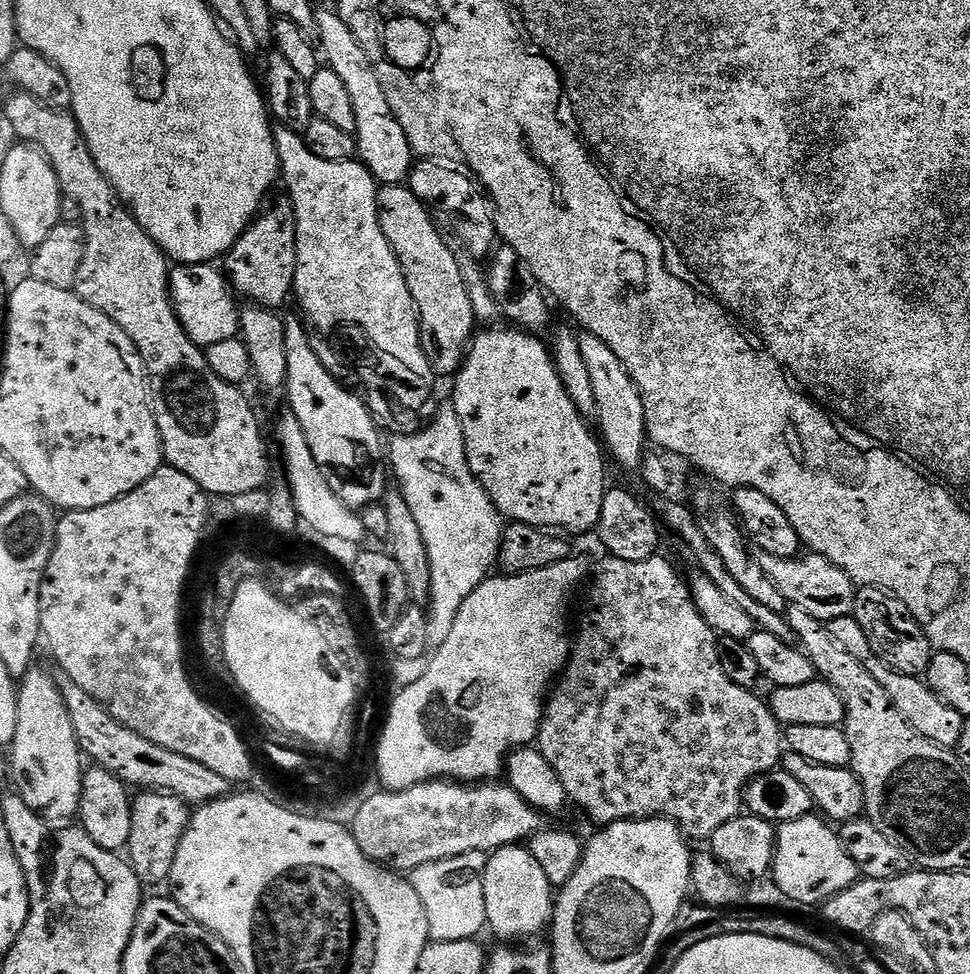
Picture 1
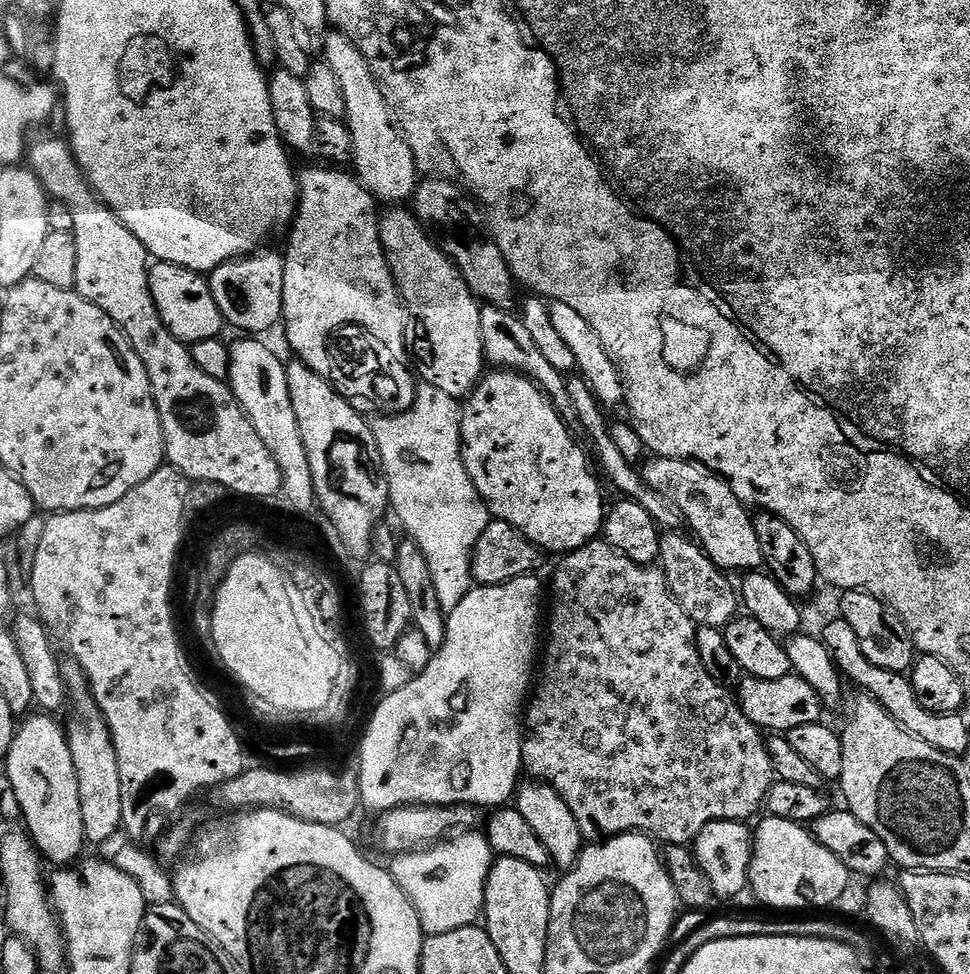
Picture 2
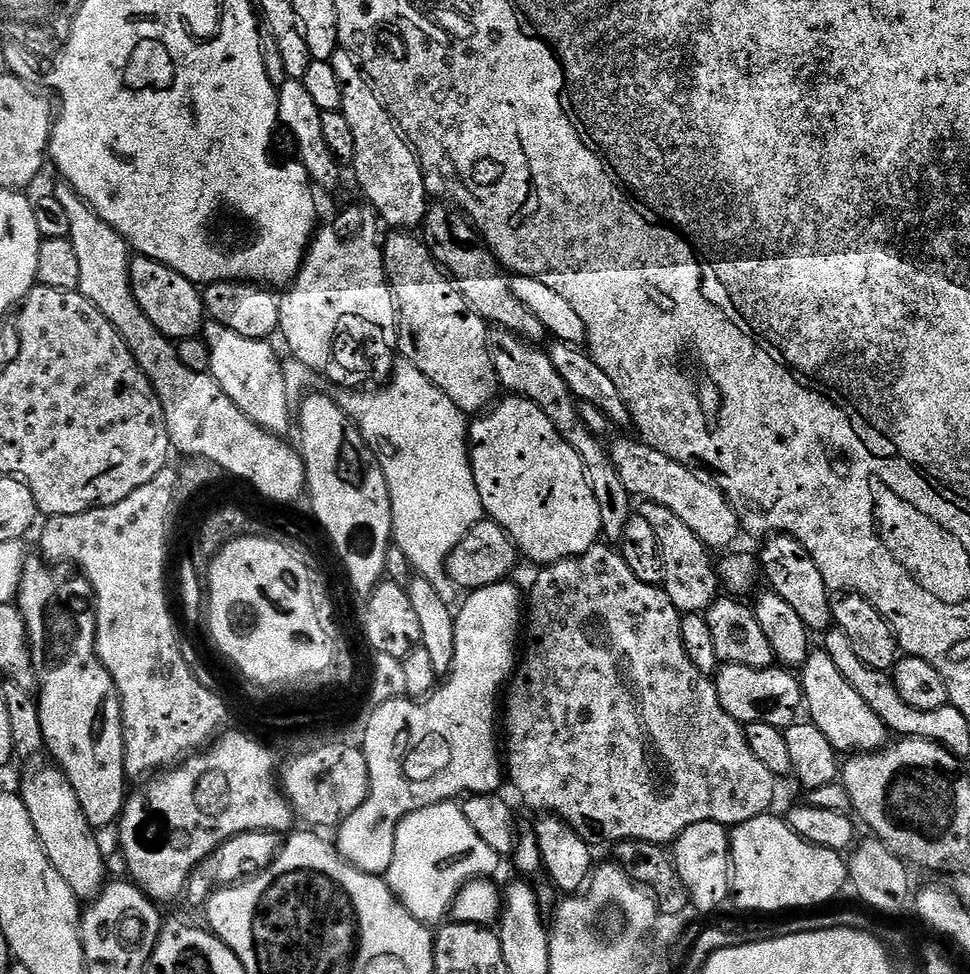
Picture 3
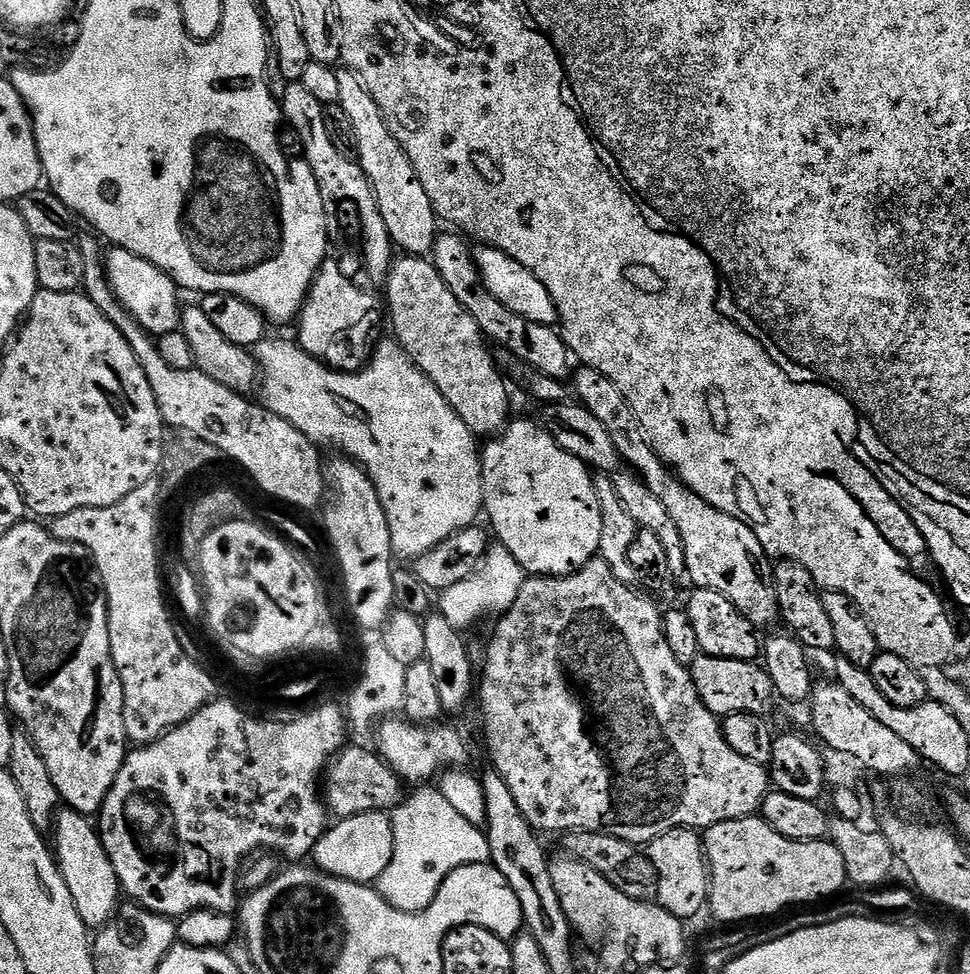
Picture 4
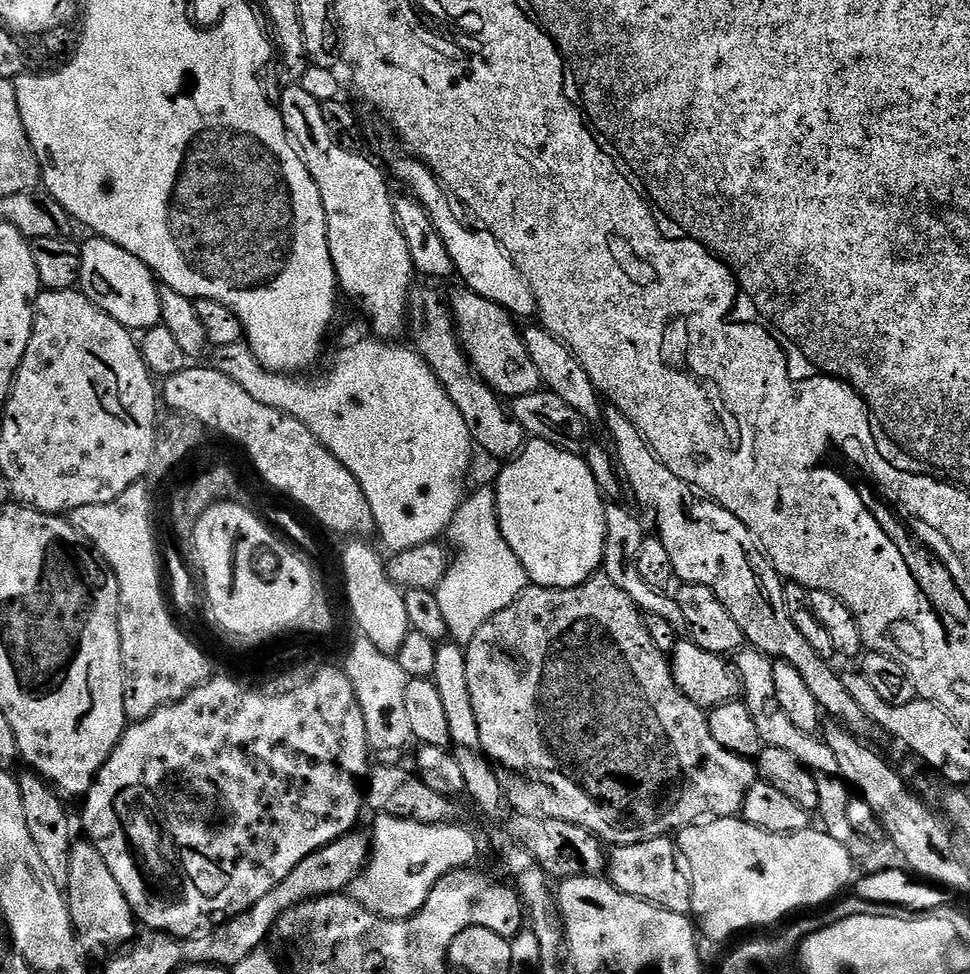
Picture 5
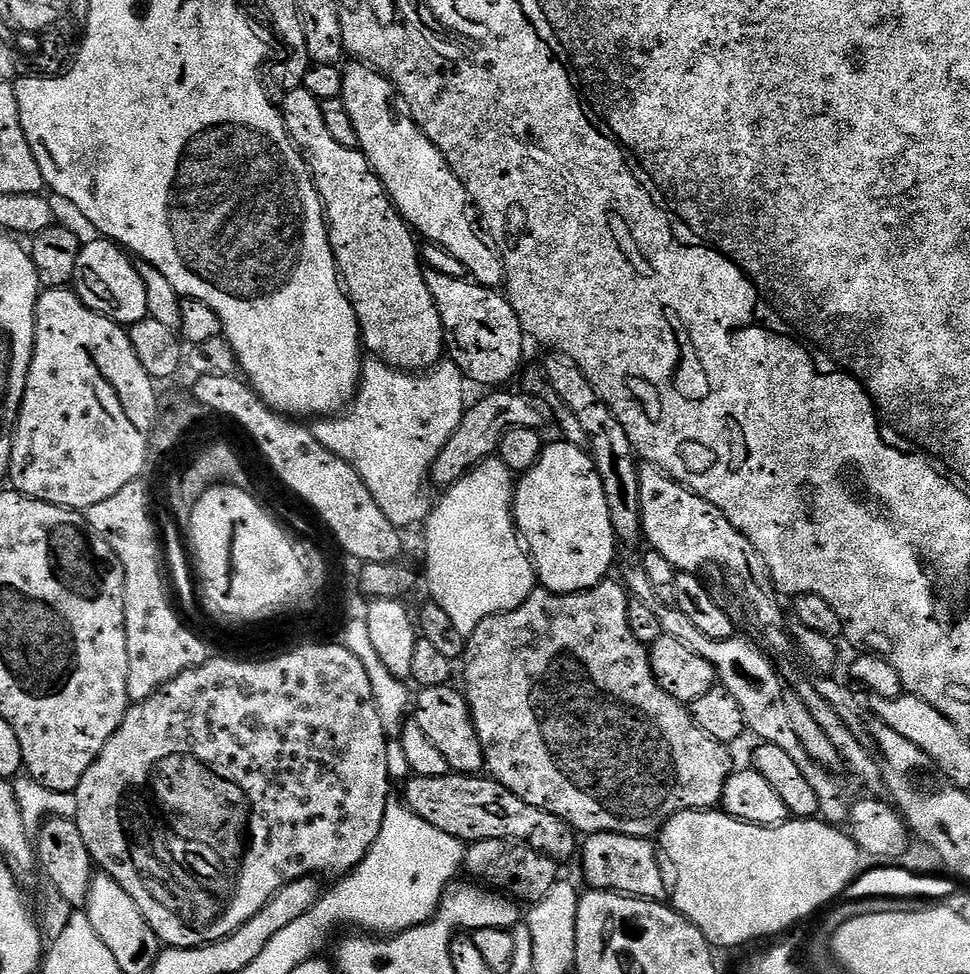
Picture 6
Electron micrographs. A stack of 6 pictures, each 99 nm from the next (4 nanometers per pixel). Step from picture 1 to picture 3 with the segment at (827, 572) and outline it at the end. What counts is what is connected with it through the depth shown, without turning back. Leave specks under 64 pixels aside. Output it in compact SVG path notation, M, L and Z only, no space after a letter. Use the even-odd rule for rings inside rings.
M639 438L613 439L610 444L610 455L623 486L633 498L666 506L666 510L674 510L674 514L678 514L678 518L682 518L682 522L686 522L686 526L690 526L690 530L698 534L698 538L709 550L728 548L739 538L742 525L736 511L715 483L701 475L695 467L680 464L674 458L654 450Z

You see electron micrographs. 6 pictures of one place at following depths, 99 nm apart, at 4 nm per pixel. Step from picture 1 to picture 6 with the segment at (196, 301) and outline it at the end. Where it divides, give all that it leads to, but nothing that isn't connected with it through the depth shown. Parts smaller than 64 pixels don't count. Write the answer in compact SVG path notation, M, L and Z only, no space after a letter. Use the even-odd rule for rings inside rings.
M95 238L81 247L78 254L74 291L90 310L110 318L115 324L131 326L149 319L146 286L138 274L133 257L107 238Z

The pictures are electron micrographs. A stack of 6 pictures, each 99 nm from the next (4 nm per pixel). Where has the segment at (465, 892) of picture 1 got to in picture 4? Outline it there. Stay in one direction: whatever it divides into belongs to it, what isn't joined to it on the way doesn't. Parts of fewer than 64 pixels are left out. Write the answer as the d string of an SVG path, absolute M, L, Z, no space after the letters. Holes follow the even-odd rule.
M424 786L413 792L416 793L413 796L411 793L390 813L394 854L378 881L380 896L403 912L421 912L430 906L444 879L458 870L458 866L487 864L492 858L487 835L462 818L443 797L439 787Z

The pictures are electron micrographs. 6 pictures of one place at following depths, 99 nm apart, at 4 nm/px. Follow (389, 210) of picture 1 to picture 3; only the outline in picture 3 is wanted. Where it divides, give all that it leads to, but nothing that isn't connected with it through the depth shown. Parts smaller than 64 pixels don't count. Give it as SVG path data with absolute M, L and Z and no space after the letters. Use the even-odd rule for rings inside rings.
M408 230L387 234L388 241L385 239L382 244L384 269L396 297L399 355L418 366L458 410L465 414L483 413L502 388L488 349L490 325L474 314L456 281L437 264L419 235Z

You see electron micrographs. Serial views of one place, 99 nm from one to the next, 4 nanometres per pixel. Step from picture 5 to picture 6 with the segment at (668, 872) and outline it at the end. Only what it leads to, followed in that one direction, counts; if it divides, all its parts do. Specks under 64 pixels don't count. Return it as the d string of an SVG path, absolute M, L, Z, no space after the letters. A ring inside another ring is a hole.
M593 832L585 840L588 841L585 844L583 841L578 852L578 864L584 867L584 880L589 889L618 892L622 896L657 902L669 895L669 885L664 885L664 872L660 869L662 860L658 855L657 845L651 839L613 832Z

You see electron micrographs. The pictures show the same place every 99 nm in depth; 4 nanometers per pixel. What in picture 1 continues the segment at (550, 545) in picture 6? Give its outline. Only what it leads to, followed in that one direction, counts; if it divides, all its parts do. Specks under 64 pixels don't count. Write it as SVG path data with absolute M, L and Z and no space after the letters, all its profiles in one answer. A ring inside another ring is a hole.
M492 326L487 330L475 333L472 343L468 345L464 363L461 364L459 372L454 377L456 385L452 388L450 403L452 409L458 414L458 422L462 422L462 438L466 446L466 458L470 462L470 470L492 499L492 505L498 509L501 516L509 521L529 524L545 530L563 530L565 533L591 533L602 514L602 498L606 491L606 483L604 484L605 449L602 447L597 433L593 429L593 433L588 429L591 428L589 421L583 420L578 414L578 410L574 410L574 402L570 402L570 394L566 394L566 386L562 386L562 382L558 378L558 370L552 363L552 353L546 347L545 341L512 326L500 327Z

